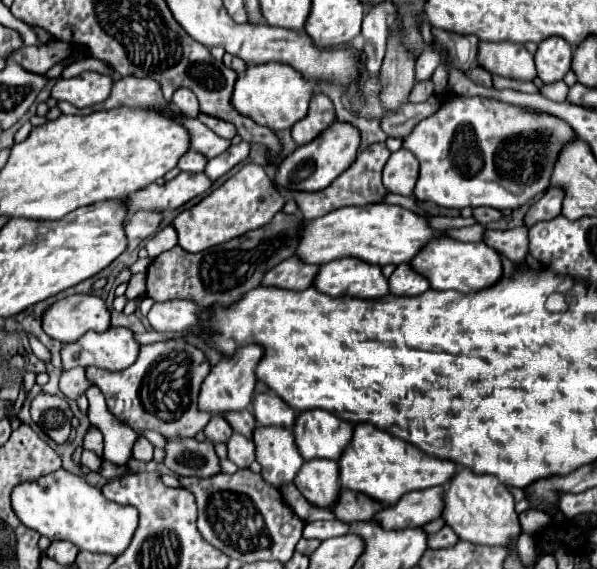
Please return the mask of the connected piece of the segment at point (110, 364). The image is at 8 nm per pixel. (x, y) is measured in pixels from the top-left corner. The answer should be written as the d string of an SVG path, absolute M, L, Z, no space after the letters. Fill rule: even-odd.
M108 328L106 332L86 332L72 344L62 344L62 370L76 366L98 366L112 372L124 370L138 358L138 342L128 328Z

